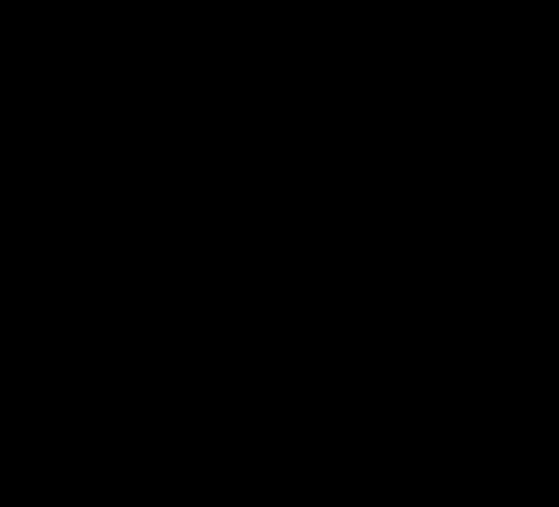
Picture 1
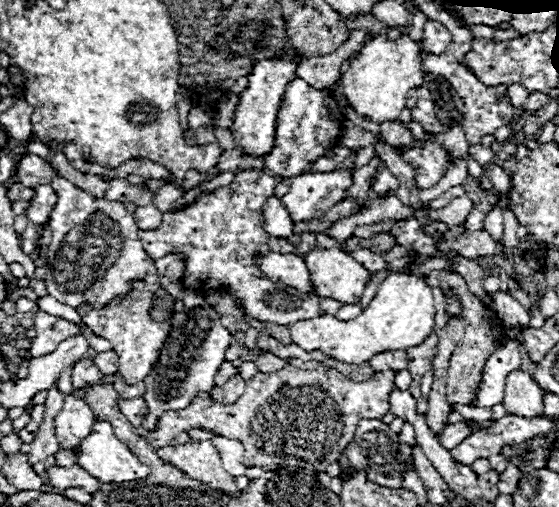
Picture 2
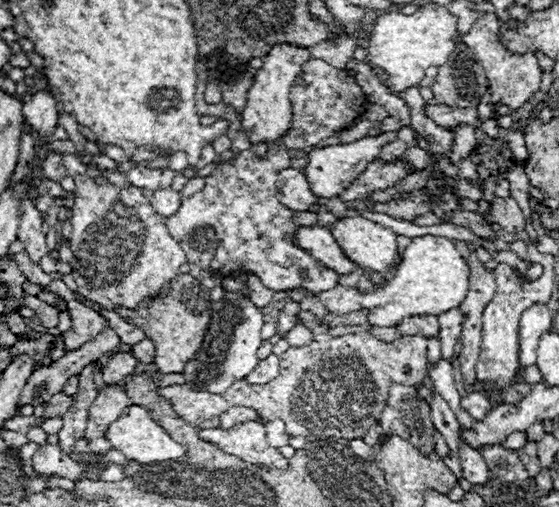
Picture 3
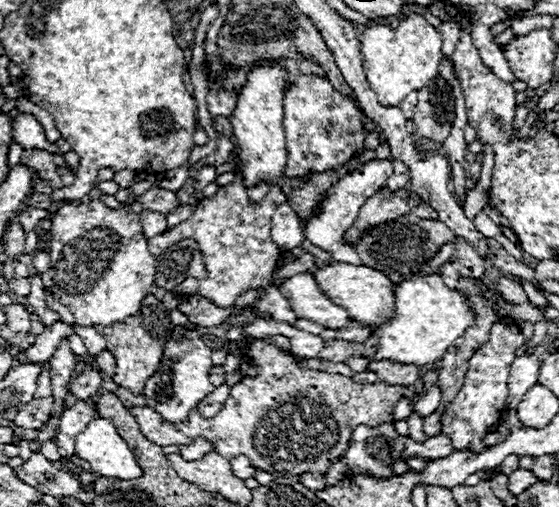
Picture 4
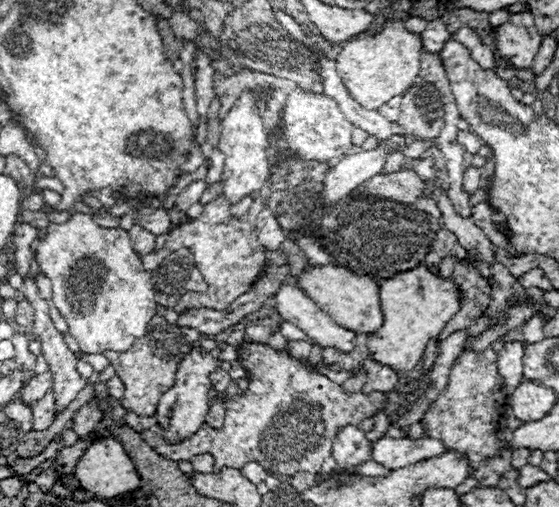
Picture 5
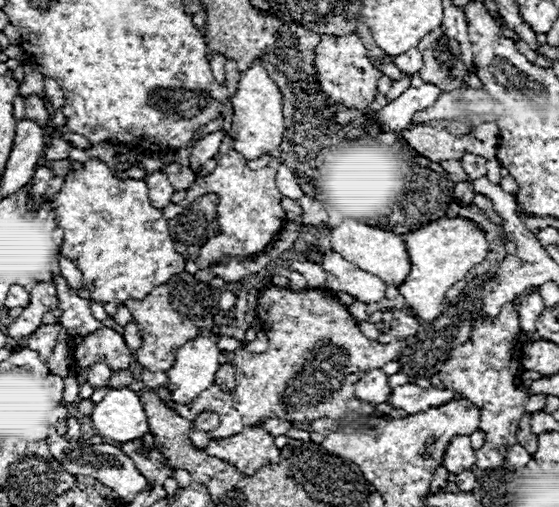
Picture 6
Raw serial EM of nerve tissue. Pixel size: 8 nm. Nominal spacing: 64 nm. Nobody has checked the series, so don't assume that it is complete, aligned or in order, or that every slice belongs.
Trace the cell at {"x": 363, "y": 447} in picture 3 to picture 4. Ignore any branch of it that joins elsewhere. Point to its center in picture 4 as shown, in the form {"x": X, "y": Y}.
{"x": 314, "y": 482}

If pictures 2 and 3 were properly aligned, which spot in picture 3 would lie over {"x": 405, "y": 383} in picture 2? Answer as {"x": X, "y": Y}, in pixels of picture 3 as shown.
{"x": 437, "y": 347}

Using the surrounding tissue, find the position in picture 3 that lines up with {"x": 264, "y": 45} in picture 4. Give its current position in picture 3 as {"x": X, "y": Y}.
{"x": 281, "y": 35}

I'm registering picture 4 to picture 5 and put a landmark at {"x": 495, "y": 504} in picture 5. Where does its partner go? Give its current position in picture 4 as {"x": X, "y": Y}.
{"x": 490, "y": 506}

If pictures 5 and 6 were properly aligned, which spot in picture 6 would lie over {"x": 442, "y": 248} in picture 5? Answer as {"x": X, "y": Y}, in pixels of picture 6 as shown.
{"x": 458, "y": 204}

